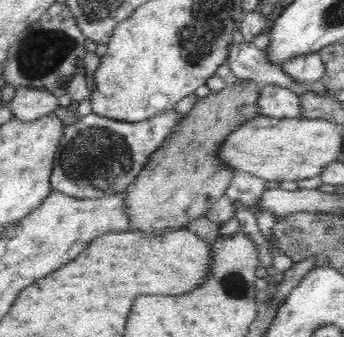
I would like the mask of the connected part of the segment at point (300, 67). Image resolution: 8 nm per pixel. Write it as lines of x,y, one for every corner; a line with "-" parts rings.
319,52
308,56
295,56
286,61
282,67
284,75
287,75
296,85
315,85
322,83
325,67

